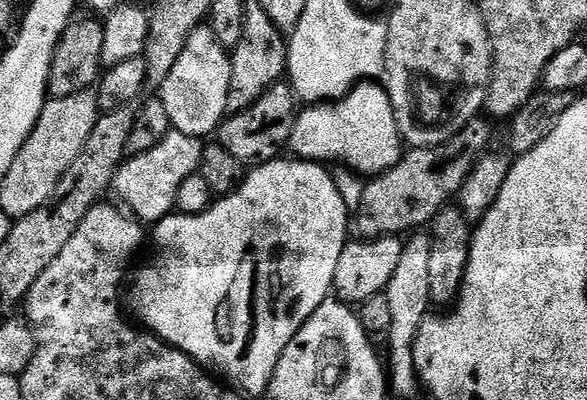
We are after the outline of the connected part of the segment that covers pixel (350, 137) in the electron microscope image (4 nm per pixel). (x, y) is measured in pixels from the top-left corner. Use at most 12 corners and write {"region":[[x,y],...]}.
{"region":[[363,81],[306,105],[291,156],[362,177],[402,160],[394,99]]}

